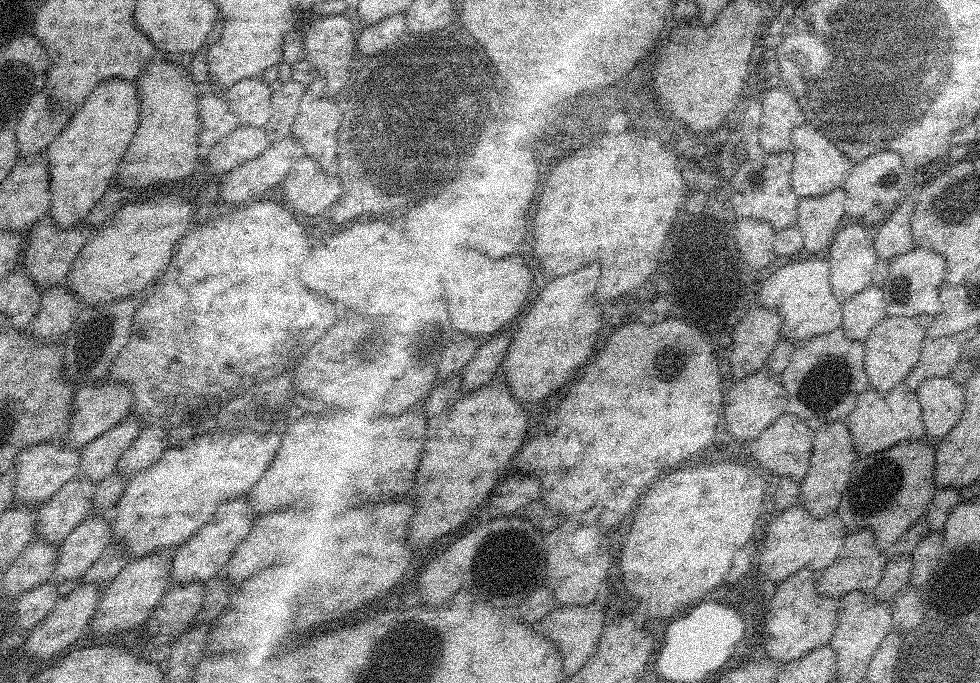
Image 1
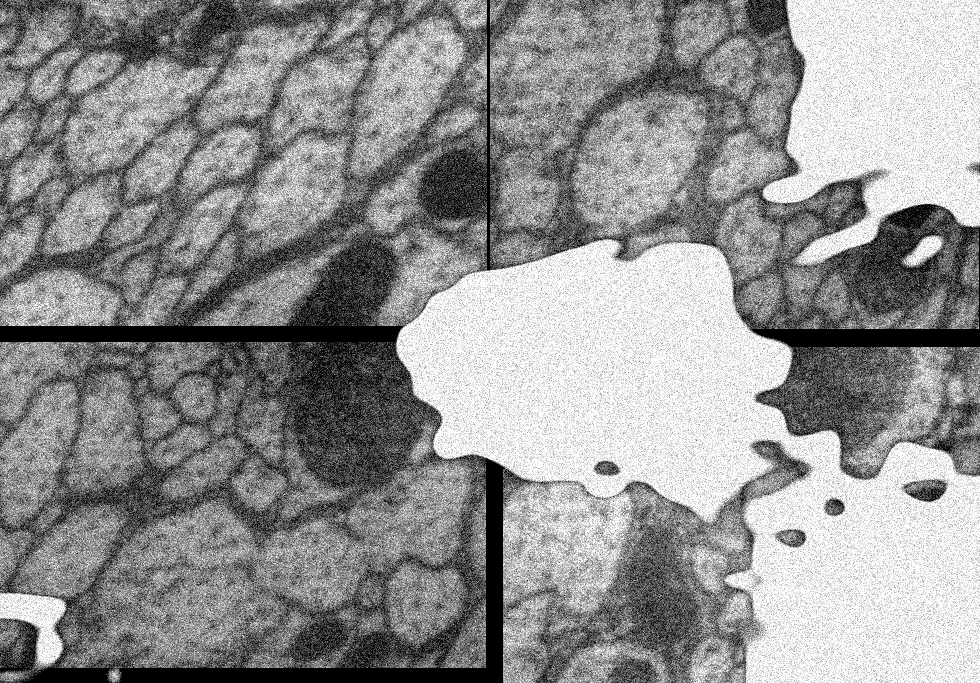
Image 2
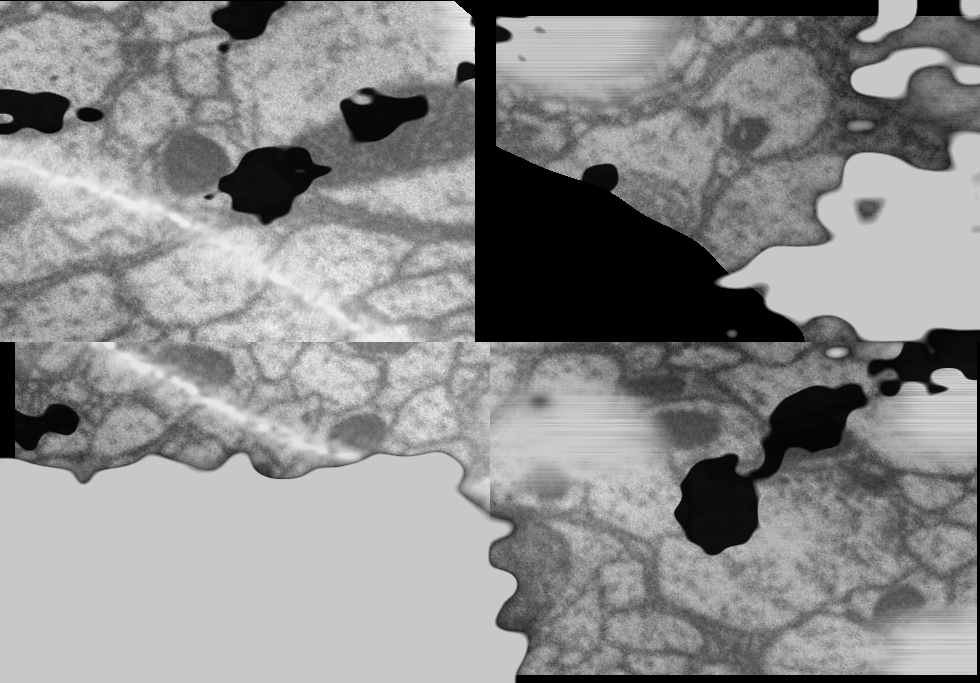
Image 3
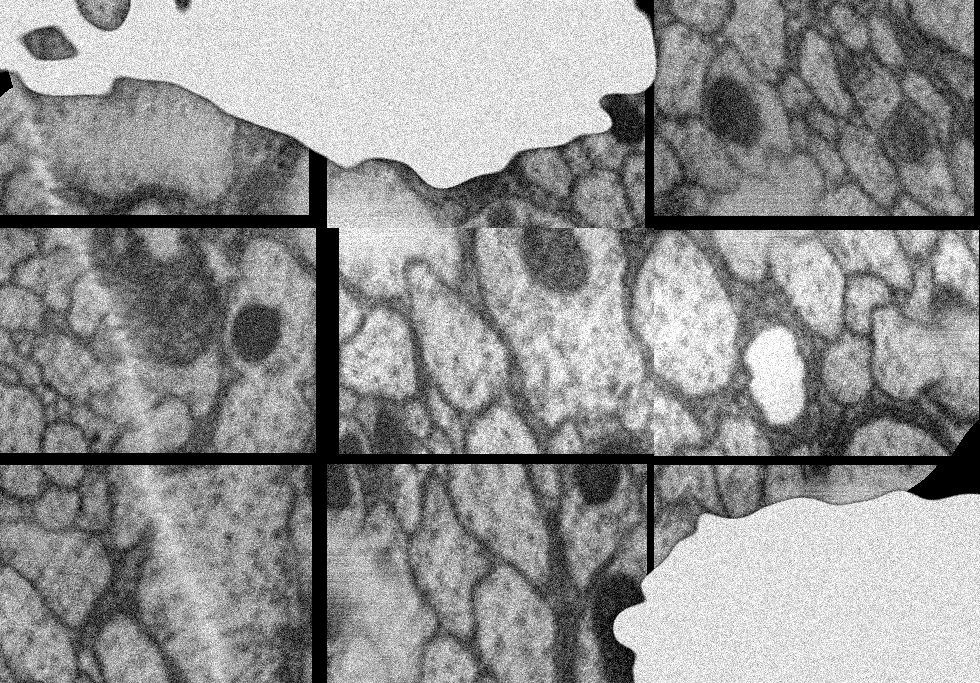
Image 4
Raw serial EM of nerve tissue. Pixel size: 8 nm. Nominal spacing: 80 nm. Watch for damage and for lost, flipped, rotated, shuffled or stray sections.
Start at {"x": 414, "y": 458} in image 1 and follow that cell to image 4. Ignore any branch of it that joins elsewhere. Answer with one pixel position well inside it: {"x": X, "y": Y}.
{"x": 446, "y": 561}

